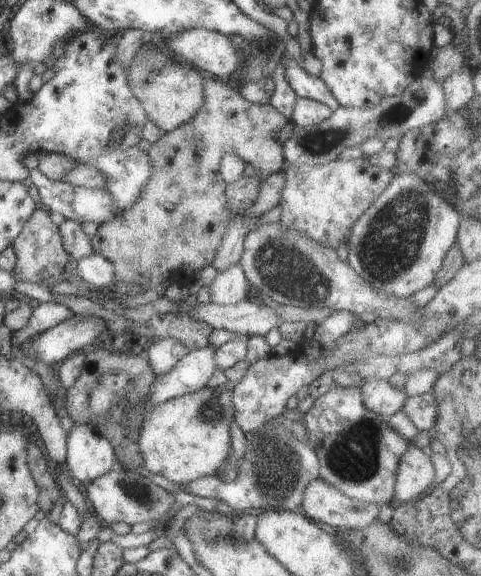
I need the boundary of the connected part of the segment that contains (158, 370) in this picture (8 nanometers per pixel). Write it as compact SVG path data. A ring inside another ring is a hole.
M158 338L146 344L143 356L148 361L148 367L155 375L162 375L172 369L183 355L188 353L187 348L174 338Z

